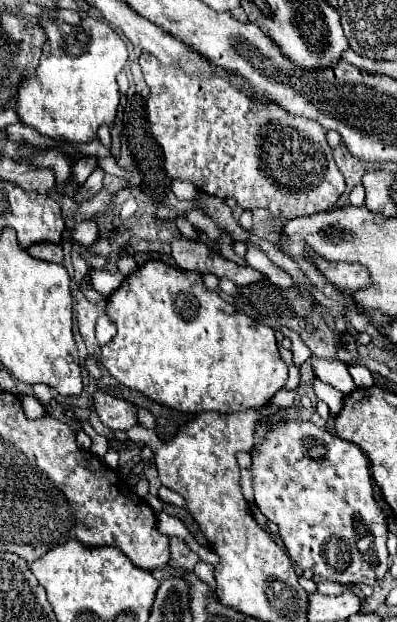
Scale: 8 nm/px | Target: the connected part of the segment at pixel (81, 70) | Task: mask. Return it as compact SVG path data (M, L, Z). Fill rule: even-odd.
M85 17L79 25L67 25L63 21L41 21L41 27L47 33L47 43L43 45L41 63L37 75L27 79L17 95L17 115L21 123L37 129L41 135L51 139L61 139L69 143L89 143L97 137L99 125L111 125L119 105L119 87L117 73L123 71L129 53L125 41L99 19Z

